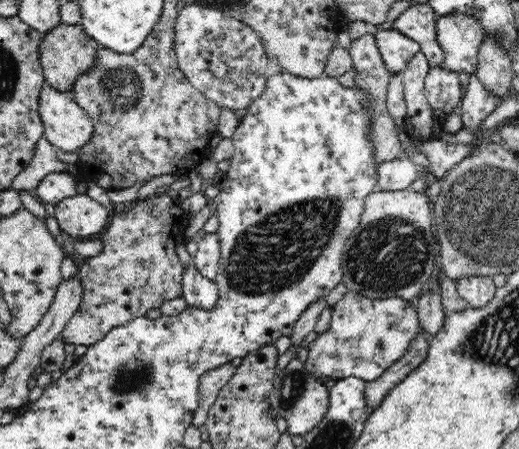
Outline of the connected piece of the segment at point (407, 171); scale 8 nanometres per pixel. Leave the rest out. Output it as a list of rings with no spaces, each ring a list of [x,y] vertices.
[[[409,157],[383,161],[377,165],[377,189],[399,191],[410,187],[418,179],[421,169]]]

